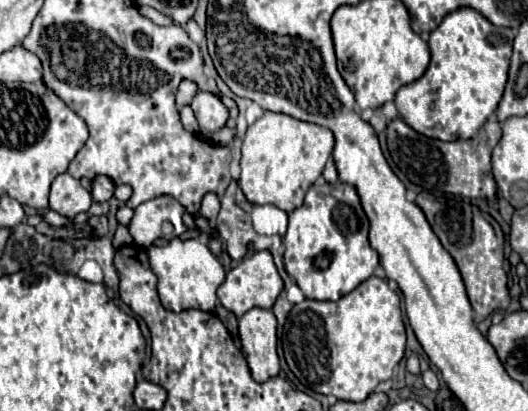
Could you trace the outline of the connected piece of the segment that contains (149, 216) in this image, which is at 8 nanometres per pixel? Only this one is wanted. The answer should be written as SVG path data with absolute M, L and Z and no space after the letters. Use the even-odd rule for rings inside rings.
M159 196L159 198L147 200L145 204L139 204L135 208L135 214L127 228L129 228L129 234L133 236L135 244L139 244L143 248L149 248L153 244L153 240L157 240L157 238L169 240L169 238L181 236L189 228L199 228L203 232L203 236L207 236L207 238L217 236L217 232L213 232L209 228L209 222L205 218L187 214L187 210L171 196ZM163 222L169 222L173 226L173 232L163 232L161 230Z

